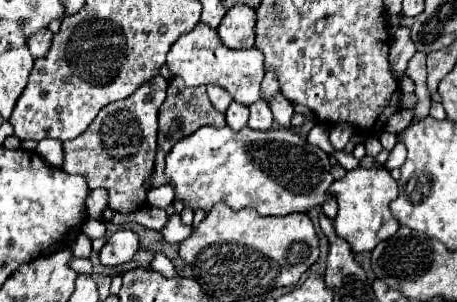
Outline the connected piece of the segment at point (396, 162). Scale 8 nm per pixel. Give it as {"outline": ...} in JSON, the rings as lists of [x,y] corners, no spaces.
{"outline":[[[397,142],[397,146],[389,152],[389,158],[387,158],[387,162],[385,162],[383,166],[385,166],[387,170],[401,168],[401,166],[403,166],[403,162],[405,162],[405,154],[407,154],[407,150],[405,150],[403,142]]]}

